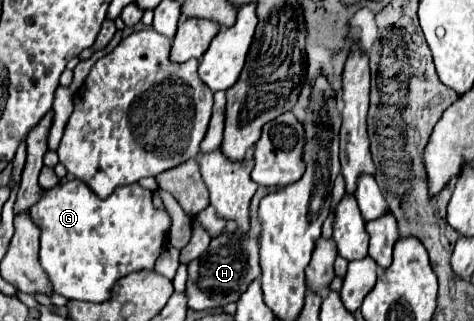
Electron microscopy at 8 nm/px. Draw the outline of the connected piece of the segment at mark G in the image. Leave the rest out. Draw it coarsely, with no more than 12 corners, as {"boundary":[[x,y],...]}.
{"boundary":[[82,180],[30,214],[54,292],[104,302],[152,270],[170,226],[150,190]]}

